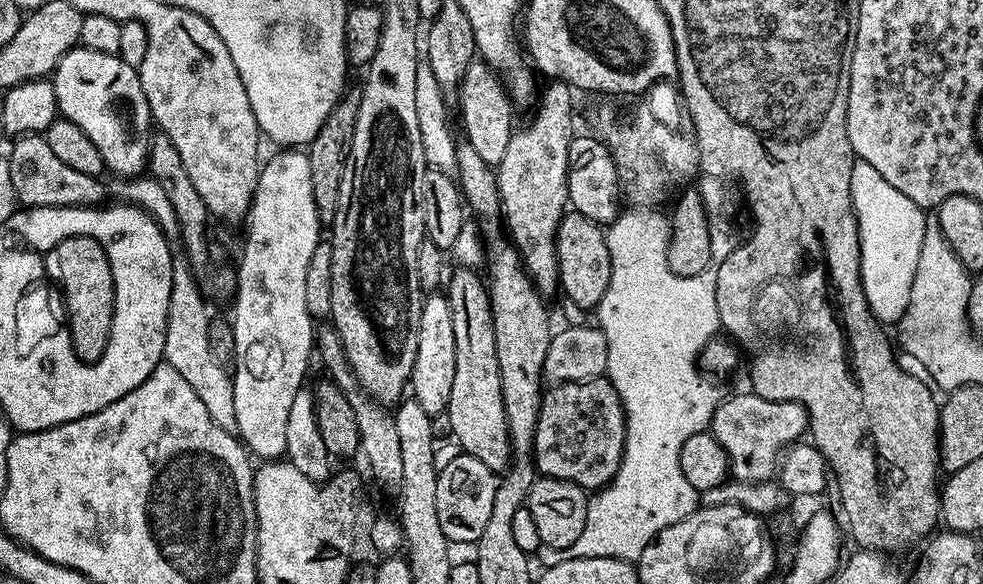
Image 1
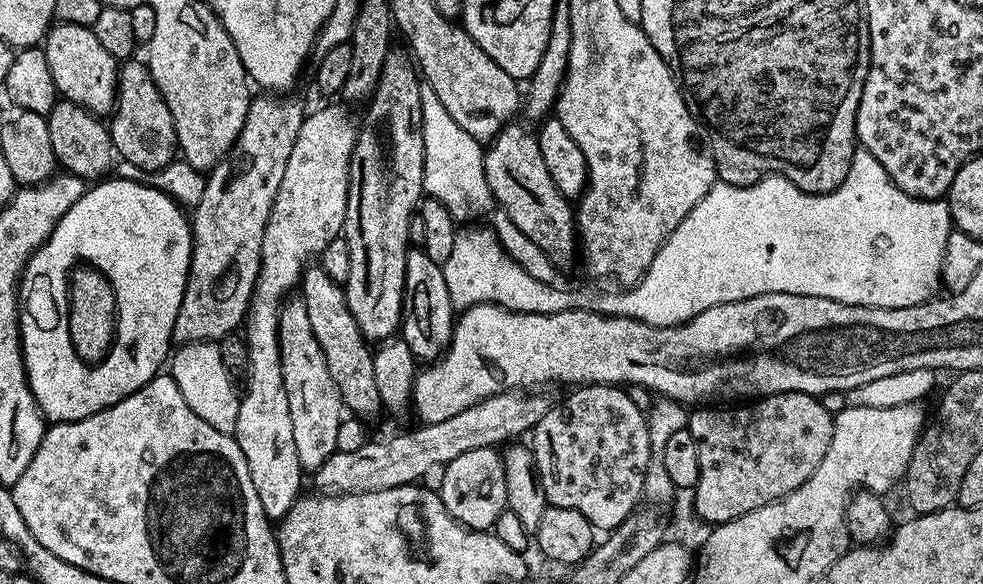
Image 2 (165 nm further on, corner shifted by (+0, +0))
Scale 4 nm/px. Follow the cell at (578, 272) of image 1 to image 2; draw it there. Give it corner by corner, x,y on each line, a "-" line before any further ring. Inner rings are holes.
509,122
487,145
484,153
486,182
492,191
493,201
502,206
511,221
526,234
535,245
549,256
557,267
564,267
578,256
578,225
576,212
564,196
554,186
546,162
542,162
542,150
536,141
533,129
523,128
517,122

